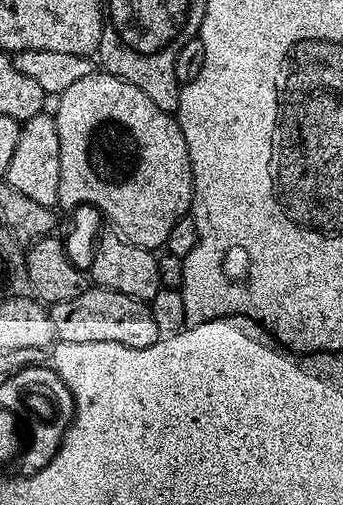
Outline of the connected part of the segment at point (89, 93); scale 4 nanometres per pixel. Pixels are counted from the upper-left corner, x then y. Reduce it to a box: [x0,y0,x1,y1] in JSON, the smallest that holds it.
[53,72,195,252]

